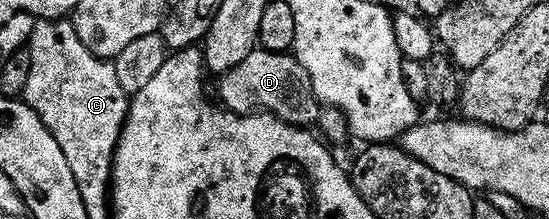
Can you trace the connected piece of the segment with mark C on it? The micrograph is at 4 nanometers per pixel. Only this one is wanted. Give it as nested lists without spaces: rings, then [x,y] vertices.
[[[68,20],[37,21],[30,43],[32,63],[30,64],[30,80],[26,84],[23,101],[46,124],[46,128],[58,140],[58,148],[66,152],[66,156],[74,160],[77,171],[83,172],[92,162],[92,145],[96,142],[96,194],[107,199],[112,185],[112,160],[116,157],[116,144],[120,141],[120,131],[128,118],[130,96],[118,84],[114,61],[94,56],[82,40],[78,40],[78,32]]]

